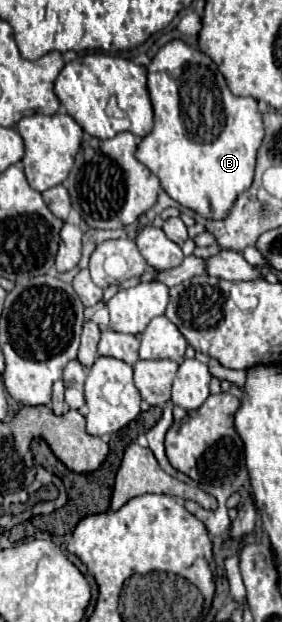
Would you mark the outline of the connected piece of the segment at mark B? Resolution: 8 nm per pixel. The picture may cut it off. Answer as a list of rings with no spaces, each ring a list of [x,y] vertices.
[[[171,40],[159,48],[147,66],[147,88],[155,112],[155,126],[139,142],[135,158],[159,178],[163,190],[173,200],[199,212],[203,218],[223,218],[231,208],[231,202],[235,202],[235,198],[253,182],[255,156],[263,140],[263,122],[257,100],[231,94],[217,64],[183,40]]]

